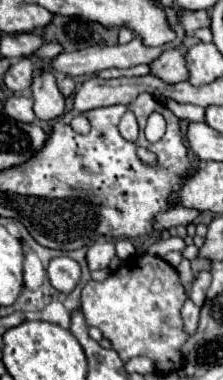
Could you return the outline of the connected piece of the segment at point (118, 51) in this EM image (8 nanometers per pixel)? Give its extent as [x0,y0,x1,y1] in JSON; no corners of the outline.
[51,20,185,78]

